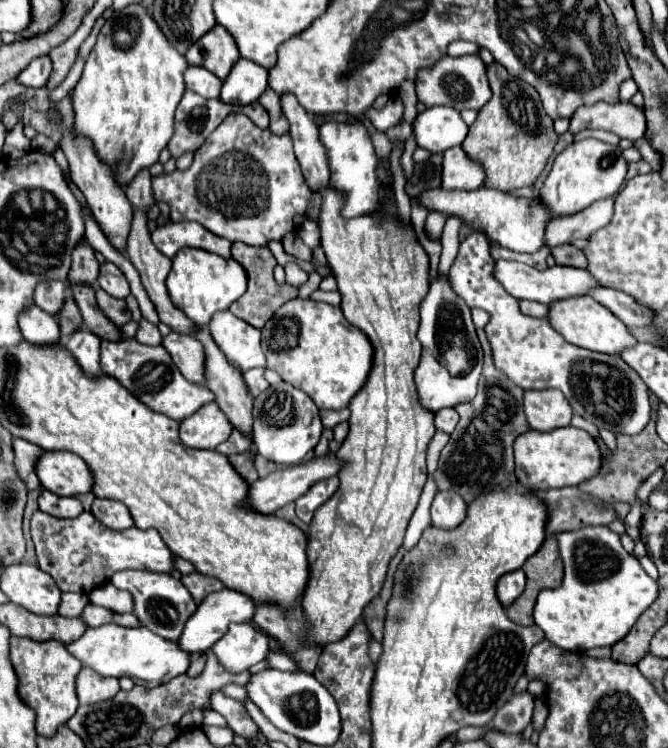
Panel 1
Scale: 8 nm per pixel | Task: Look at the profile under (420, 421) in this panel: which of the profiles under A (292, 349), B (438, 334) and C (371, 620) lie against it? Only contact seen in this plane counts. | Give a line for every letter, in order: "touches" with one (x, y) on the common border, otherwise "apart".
A: touches (369, 344)
B: touches (420, 354)
C: touches (374, 596)

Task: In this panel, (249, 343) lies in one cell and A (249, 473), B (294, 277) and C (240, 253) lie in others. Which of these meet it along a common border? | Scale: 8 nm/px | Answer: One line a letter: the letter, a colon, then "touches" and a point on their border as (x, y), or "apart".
A: apart
B: apart
C: touches (243, 320)

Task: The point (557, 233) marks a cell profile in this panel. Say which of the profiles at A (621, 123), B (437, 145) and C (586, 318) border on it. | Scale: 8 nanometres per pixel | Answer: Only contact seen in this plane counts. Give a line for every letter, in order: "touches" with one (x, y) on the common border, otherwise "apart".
A: apart
B: apart
C: apart

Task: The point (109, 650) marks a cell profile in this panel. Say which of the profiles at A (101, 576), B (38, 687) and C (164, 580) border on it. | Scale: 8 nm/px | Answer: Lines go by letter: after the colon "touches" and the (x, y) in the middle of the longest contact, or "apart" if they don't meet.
A: apart
B: touches (73, 655)
C: touches (157, 635)

